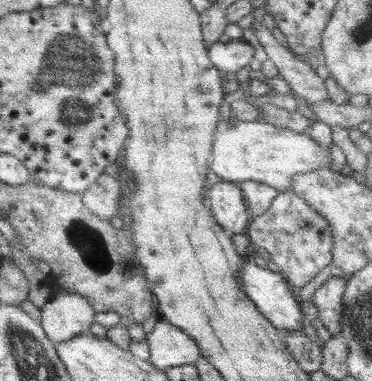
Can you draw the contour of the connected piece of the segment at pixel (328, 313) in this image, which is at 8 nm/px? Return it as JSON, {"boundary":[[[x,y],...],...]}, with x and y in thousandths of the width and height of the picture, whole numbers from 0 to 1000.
{"boundary":[[[882,727],[839,772],[836,790],[852,811],[855,837],[884,869],[906,879],[919,843],[919,777],[930,735],[917,727]]]}

